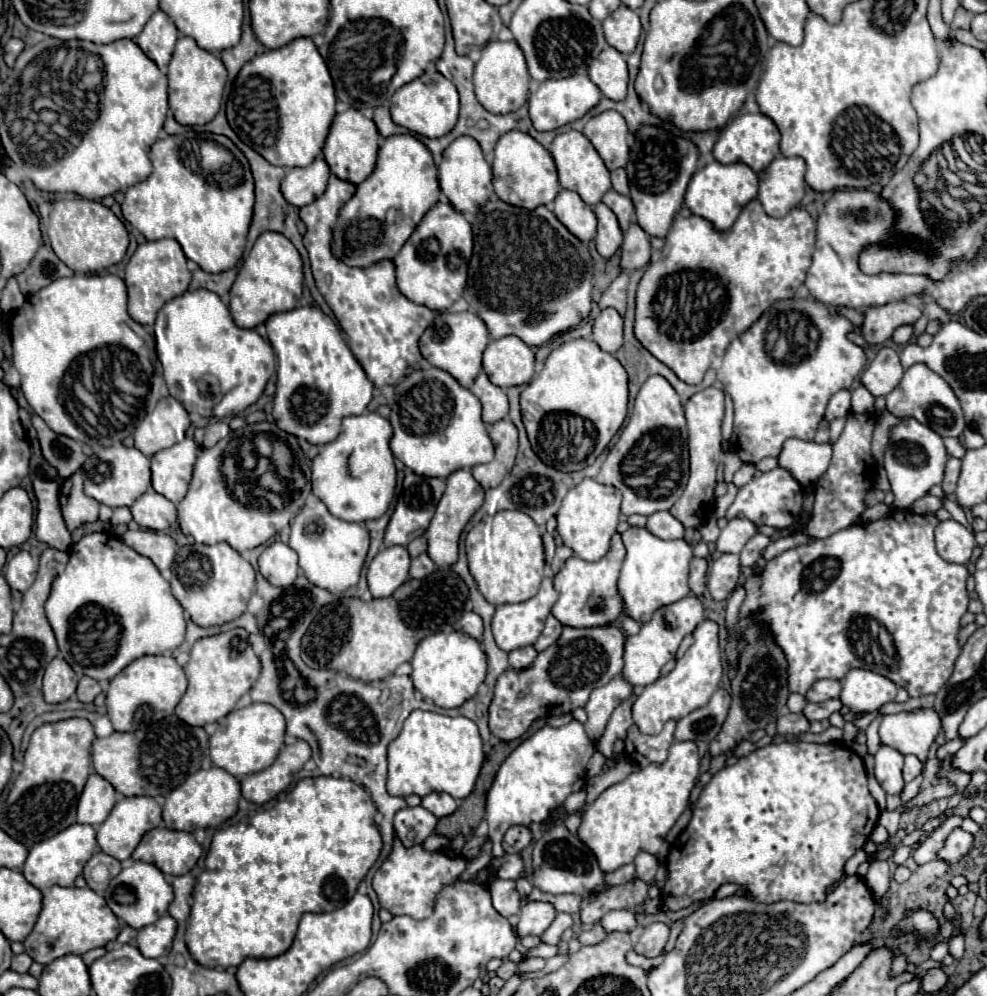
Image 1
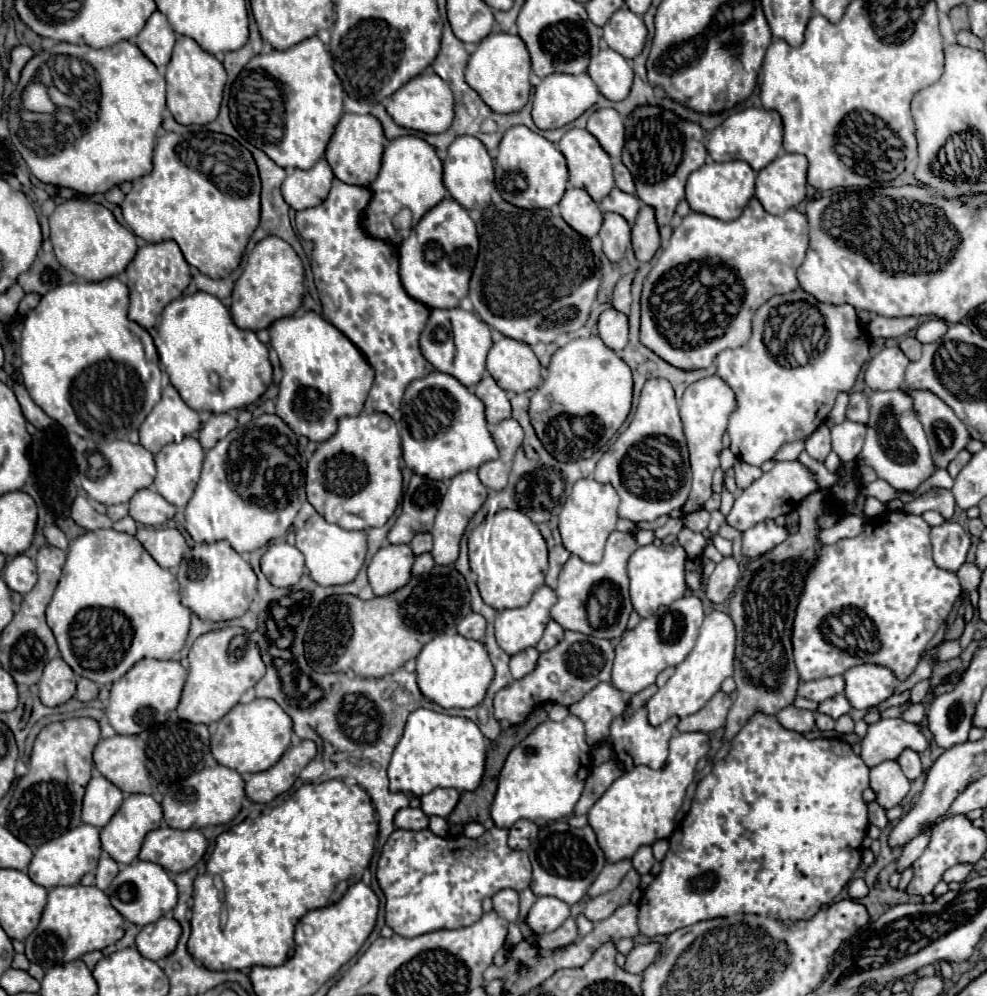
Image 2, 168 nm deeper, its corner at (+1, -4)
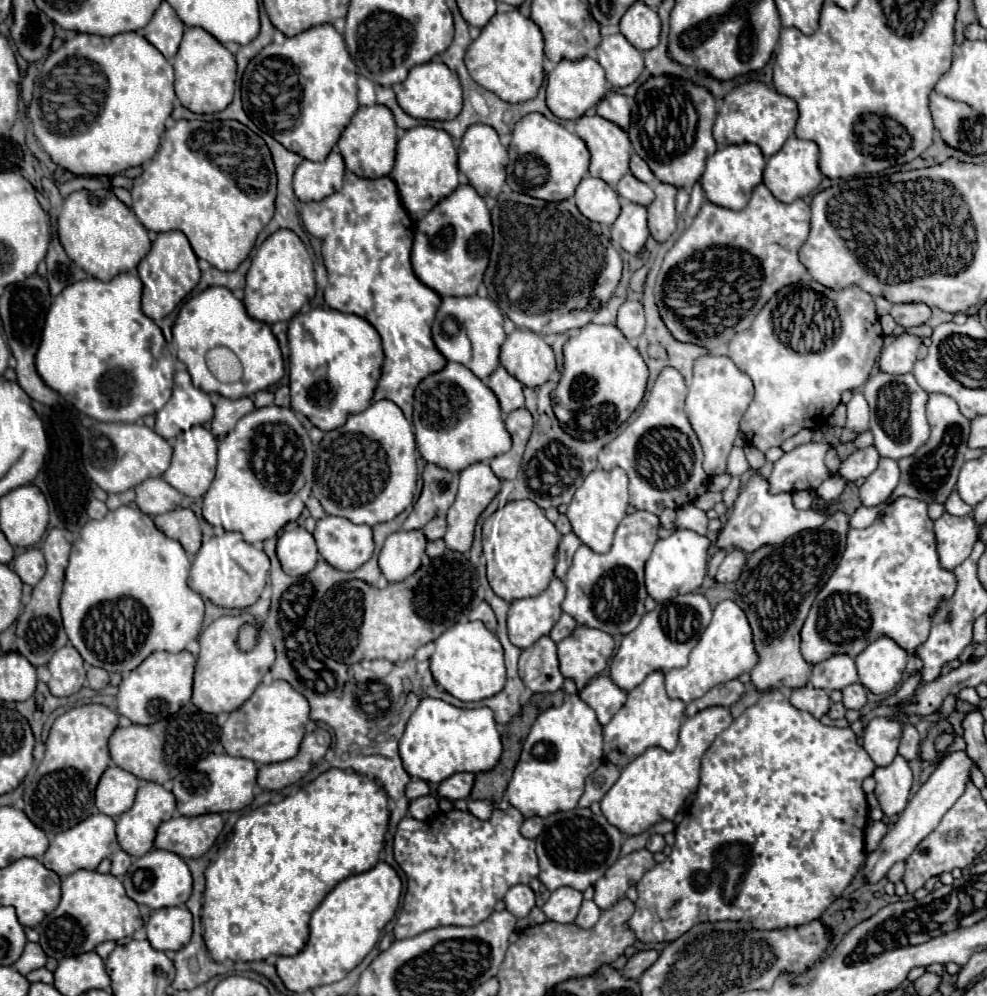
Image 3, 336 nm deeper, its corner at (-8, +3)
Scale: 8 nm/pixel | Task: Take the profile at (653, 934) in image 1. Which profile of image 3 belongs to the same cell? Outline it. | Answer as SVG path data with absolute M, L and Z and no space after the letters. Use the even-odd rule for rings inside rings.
M646 949L646 951L638 951L638 953L634 953L630 959L628 959L628 963L624 965L624 969L622 969L622 975L624 977L632 977L632 979L638 979L656 959L658 959L658 951L656 949Z

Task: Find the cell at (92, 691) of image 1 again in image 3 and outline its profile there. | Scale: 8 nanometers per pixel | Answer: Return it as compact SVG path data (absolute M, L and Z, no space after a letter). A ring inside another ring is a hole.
M86 665L88 669L88 687L94 689L94 691L100 691L108 685L108 673L104 669L98 669L98 667L90 667Z

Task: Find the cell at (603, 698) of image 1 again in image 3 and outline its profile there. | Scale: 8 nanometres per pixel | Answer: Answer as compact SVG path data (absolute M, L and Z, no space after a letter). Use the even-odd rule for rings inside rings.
M600 675L596 679L592 679L580 693L578 697L596 711L598 723L604 727L614 713L626 703L626 693L608 677L608 675Z

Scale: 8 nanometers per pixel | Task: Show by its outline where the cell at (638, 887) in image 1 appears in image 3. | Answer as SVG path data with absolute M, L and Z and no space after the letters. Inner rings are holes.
M642 849L642 851L634 851L628 857L620 857L602 879L598 879L598 883L594 885L594 903L604 911L614 907L614 903L618 903L618 899L626 897L628 887L636 885L638 879L642 879L642 875L646 871L650 871L650 867L654 867L654 857L650 851Z

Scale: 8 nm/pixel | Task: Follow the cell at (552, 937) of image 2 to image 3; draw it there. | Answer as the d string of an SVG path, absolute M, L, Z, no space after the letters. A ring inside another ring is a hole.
M584 901L574 925L582 927L582 929L590 929L590 927L594 927L594 923L598 919L600 919L600 909L596 907L596 903L594 901Z

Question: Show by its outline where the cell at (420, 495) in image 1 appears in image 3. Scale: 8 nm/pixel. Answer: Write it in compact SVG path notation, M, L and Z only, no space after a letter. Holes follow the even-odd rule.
M426 465L422 473L424 485L418 501L414 503L414 509L410 511L408 519L404 521L402 529L422 529L430 519L446 515L448 507L452 505L458 489L458 475L444 471L436 465Z

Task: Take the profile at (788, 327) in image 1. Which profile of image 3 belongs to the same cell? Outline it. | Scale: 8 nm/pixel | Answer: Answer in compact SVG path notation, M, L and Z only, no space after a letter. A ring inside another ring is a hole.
M806 279L806 281L798 281L798 283L794 283L794 285L788 285L788 287L780 289L780 291L776 293L776 297L772 297L772 299L762 307L762 311L756 315L752 327L746 329L746 331L742 331L742 333L738 333L738 335L734 335L734 339L730 341L730 347L728 347L728 357L730 357L730 359L734 361L734 365L736 365L740 371L744 371L744 373L752 379L752 383L754 383L754 399L752 399L752 403L750 403L750 407L746 409L746 413L744 413L744 417L742 417L742 423L740 423L740 429L742 429L746 441L748 441L750 445L758 447L762 453L766 453L770 447L780 445L782 441L786 441L788 437L792 437L792 435L798 433L800 429L820 429L820 427L824 427L826 419L828 419L828 417L834 413L834 409L838 407L840 395L842 395L846 389L854 391L854 389L858 389L858 387L862 387L862 385L866 383L866 379L868 379L868 375L870 375L870 371L872 371L872 367L874 367L874 363L876 363L876 359L878 359L878 355L880 355L882 343L884 343L884 333L882 333L882 329L880 329L880 321L878 321L878 315L876 315L876 309L874 309L874 297L868 295L866 291L862 291L858 285L850 285L850 287L842 289L842 291L834 291L834 289L828 289L828 287L820 285L820 283L814 283L812 279Z

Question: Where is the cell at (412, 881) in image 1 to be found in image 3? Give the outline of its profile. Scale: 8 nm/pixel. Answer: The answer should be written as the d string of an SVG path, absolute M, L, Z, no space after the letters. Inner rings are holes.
M508 807L506 811L494 809L492 819L488 821L478 821L472 813L458 809L442 813L440 817L430 821L404 817L398 823L398 831L394 835L394 859L406 875L404 907L396 921L394 937L396 939L414 937L440 925L458 925L458 927L478 925L494 911L496 901L500 901L512 885L530 883L534 877L538 877L538 859L534 851L534 841L520 835L522 821L524 821L522 813L514 807Z

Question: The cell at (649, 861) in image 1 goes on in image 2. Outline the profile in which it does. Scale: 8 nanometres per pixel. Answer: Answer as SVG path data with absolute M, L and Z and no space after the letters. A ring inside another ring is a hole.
M641 846L631 860L633 860L633 868L635 868L639 874L647 874L647 872L651 870L653 862L655 862L653 852L651 852L651 846Z

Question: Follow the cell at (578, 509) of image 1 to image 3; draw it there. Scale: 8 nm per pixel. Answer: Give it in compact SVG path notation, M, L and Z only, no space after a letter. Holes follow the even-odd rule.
M614 467L612 471L594 469L574 493L566 517L570 519L576 537L596 553L606 553L612 547L612 537L618 523L626 517L628 509L628 475Z

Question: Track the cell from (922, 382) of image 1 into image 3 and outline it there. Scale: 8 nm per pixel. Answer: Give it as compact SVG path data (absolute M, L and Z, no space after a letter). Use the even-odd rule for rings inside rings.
M930 393L926 411L928 411L930 427L932 427L930 439L912 457L904 457L898 461L900 483L892 491L892 497L906 495L906 497L912 497L912 499L918 499L924 503L932 503L932 501L944 503L956 485L960 467L964 463L964 453L968 451L966 441L970 435L970 421L960 413L954 399L950 399L948 395L942 395L942 393Z

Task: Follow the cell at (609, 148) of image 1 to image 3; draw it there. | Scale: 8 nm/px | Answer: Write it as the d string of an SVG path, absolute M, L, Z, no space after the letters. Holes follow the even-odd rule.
M612 93L608 97L604 97L598 105L598 115L604 119L610 119L612 123L618 123L618 127L622 127L624 131L630 125L630 105L626 101L624 95L620 93Z

